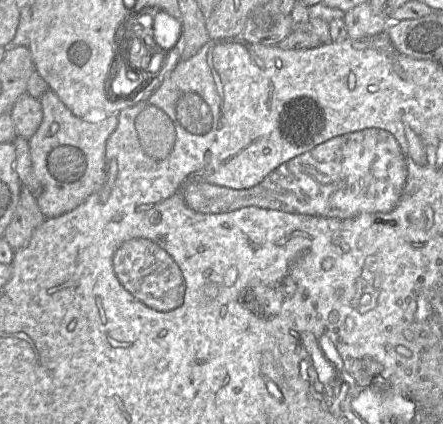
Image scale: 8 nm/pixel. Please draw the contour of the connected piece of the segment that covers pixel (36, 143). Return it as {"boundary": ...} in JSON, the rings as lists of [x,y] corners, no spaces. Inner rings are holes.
{"boundary":[[[51,89],[39,100],[43,109],[42,123],[28,144],[32,169],[39,182],[36,200],[46,219],[72,211],[102,188],[107,178],[106,142],[118,126],[118,115],[107,116],[104,111],[94,109],[87,114],[93,120],[84,121],[75,116]]]}

